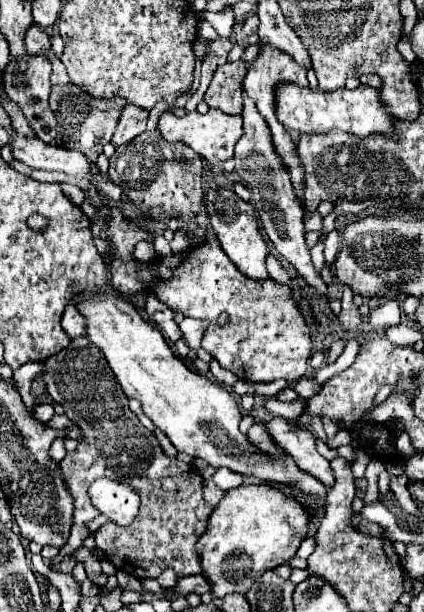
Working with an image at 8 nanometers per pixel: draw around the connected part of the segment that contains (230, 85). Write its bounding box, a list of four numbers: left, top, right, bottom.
[204,62,248,114]

